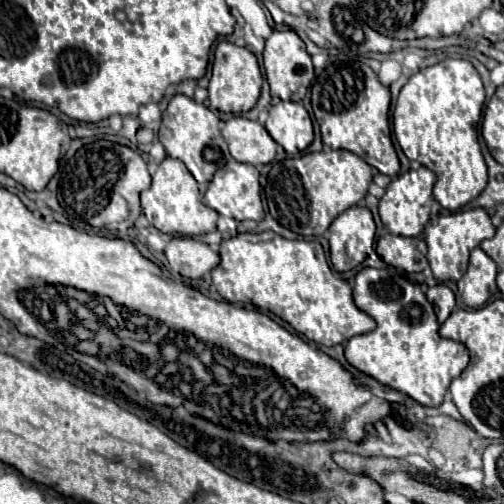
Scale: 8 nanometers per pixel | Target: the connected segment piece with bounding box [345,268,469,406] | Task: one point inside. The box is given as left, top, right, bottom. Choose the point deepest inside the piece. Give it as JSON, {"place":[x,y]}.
{"place":[405,351]}

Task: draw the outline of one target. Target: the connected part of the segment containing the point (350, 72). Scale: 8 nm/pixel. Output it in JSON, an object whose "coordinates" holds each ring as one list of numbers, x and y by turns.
{"coordinates":[[333,62,315,80,311,88,313,114,319,122,323,144,331,148,349,150,361,156,369,166,381,174,397,176,399,158,391,142,389,104,391,92,383,86,377,74,363,62]]}

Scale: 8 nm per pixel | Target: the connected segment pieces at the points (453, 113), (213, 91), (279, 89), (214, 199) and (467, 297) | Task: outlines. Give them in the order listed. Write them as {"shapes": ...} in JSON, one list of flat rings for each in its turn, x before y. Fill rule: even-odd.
{"shapes":[[[447,58,435,66,429,66,413,74,409,82,401,88,397,108,393,112,393,128,395,128,395,138,399,146,403,148,405,156,410,161,417,161,435,172,437,182,433,188,433,196,443,208,451,212,469,204,487,186,487,166,485,166,477,130,475,130,477,128,475,124,479,124,481,112,483,112,483,102,485,102,485,88,475,66,467,60]],[[219,42,213,54,213,76,209,80,209,104,217,108,219,112,231,112,231,114,245,114,249,112,261,92,261,70,257,64,257,58,253,52,249,52,243,46,231,44,231,42]],[[273,30,273,34,265,42,265,72,267,82,271,86,271,96,279,96,281,100,301,100,305,96,305,90,309,88,311,80,315,78,311,56,305,50,305,42,293,32,293,30]],[[237,160,227,162,221,170,217,170,217,174,213,176,213,180,209,182,209,188,205,192,203,202,217,210,219,214,223,214,223,208,229,210,229,214,235,220,263,220,265,212,263,212,263,204,261,204,261,186,259,186,259,172,255,166,251,164,243,164]],[[475,248,471,252,467,272,457,282,461,300,469,308,481,308,483,304,487,304,487,300,497,292,495,276,497,276,495,262,481,248]]]}

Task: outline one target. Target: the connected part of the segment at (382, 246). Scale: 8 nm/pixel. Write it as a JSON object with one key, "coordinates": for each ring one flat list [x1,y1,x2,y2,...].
{"coordinates":[[383,234,377,240,377,254,383,258,383,262,405,272,421,272,427,268,427,244,421,236,403,238,395,234]]}

